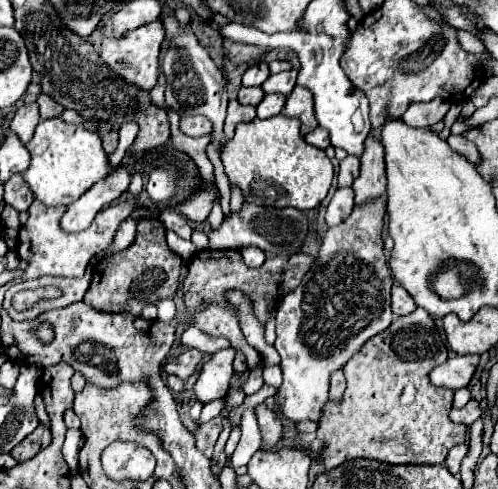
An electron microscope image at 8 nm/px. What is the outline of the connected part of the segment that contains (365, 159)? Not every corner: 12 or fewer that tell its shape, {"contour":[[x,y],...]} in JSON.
{"contour":[[366,140],[360,176],[352,190],[356,204],[386,192],[384,146]]}

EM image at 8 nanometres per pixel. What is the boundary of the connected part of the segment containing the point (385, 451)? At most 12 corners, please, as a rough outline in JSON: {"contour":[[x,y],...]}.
{"contour":[[424,308],[394,318],[344,366],[316,438],[350,458],[444,464],[466,440],[448,350]]}

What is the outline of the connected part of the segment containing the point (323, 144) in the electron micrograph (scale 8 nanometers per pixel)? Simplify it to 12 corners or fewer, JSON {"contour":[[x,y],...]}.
{"contour":[[324,128],[306,134],[306,142],[316,148],[328,148],[330,138]]}

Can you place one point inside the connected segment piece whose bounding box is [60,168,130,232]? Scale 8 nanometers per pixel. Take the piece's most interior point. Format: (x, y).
(79, 215)

